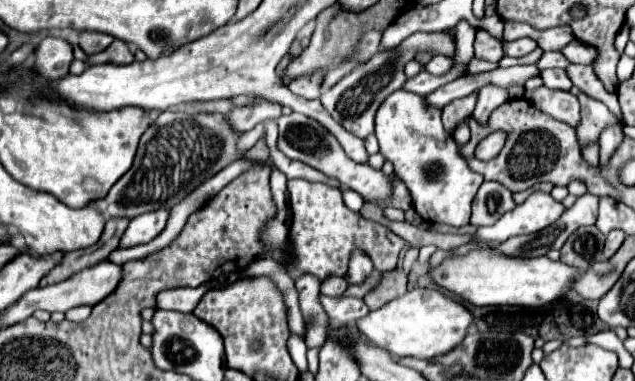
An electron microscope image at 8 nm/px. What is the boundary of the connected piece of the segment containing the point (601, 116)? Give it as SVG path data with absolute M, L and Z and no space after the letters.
M573 86L571 92L573 92L573 94L577 96L577 100L581 102L581 124L579 124L579 128L577 128L579 144L583 146L583 142L585 142L585 144L597 142L601 130L603 130L605 126L609 126L609 124L617 124L617 118L609 112L609 108L607 108L603 102L595 100L595 98L591 98L591 96L587 96L587 94L583 94L577 86Z

